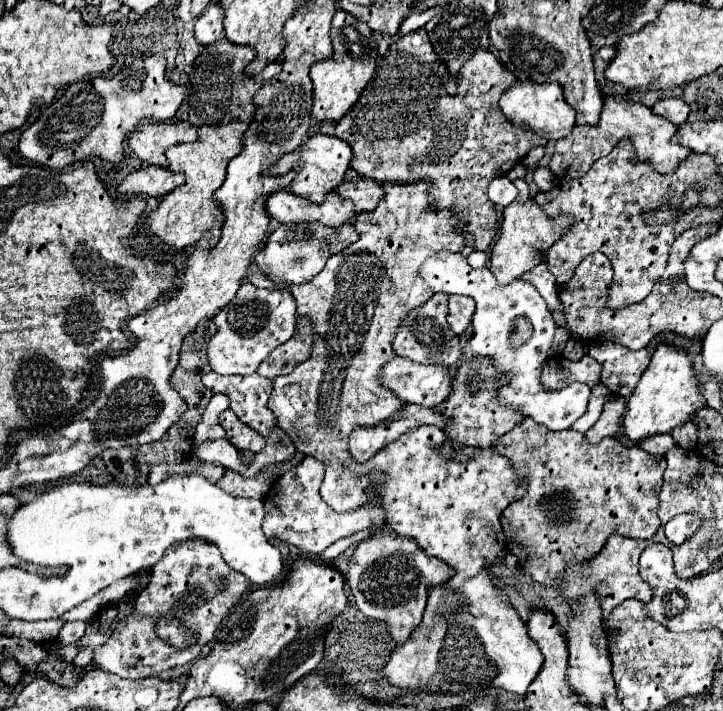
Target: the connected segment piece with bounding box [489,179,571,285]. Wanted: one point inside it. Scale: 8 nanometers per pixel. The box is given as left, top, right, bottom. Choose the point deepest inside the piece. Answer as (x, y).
(525, 234)

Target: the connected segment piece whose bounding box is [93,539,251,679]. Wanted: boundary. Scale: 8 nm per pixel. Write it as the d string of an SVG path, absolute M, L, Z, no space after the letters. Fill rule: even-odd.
M189 539L185 543L175 543L167 555L153 567L153 575L149 585L137 595L133 603L133 613L117 623L111 639L95 651L93 663L109 673L127 677L127 679L143 679L155 675L159 671L167 671L185 663L191 663L201 653L199 647L205 647L213 639L213 631L217 625L229 615L229 609L239 603L245 591L249 591L251 583L239 571L233 571L223 561L219 549L213 543ZM171 615L185 621L193 631L199 633L197 645L175 651L167 643L163 643L155 632L155 617Z

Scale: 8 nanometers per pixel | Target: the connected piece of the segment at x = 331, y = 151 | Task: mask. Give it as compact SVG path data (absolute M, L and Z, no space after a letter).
M317 133L311 139L307 139L299 149L295 149L295 151L283 155L279 161L275 161L275 165L269 167L269 173L273 177L285 175L285 171L289 173L291 169L295 169L295 165L301 165L301 169L297 171L293 181L287 185L287 191L297 197L303 197L311 203L321 203L325 193L333 191L339 183L343 183L343 175L349 167L349 161L351 161L351 147L345 141L341 141L339 137Z

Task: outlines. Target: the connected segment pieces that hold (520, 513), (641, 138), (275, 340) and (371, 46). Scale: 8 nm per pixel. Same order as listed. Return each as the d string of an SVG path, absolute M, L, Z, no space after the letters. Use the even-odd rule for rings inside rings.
M531 417L513 428L499 439L499 454L513 463L513 469L527 483L529 491L521 499L509 503L501 515L501 525L507 535L507 547L517 555L521 567L539 583L547 587L557 587L559 577L565 571L567 561L585 561L593 553L599 553L609 535L631 535L631 539L651 539L659 529L659 517L655 515L659 491L663 487L665 457L651 455L641 447L623 447L617 439L605 437L597 445L585 441L585 437L573 429L551 431Z
M605 97L599 125L595 125L595 127L579 127L577 125L569 137L559 139L549 167L557 179L581 177L599 157L607 155L627 135L635 145L639 161L649 161L655 167L655 171L659 171L659 173L673 173L691 155L689 147L683 147L683 145L677 145L671 141L673 131L675 131L675 125L667 119L657 117L649 107L645 107L641 103L631 103L631 101L625 101L619 97Z
M243 281L233 301L215 315L213 323L217 331L207 345L211 369L221 375L249 375L275 347L291 339L295 331L295 299L289 289L257 289Z
M337 9L331 25L331 43L333 43L333 55L311 67L311 81L313 81L311 115L317 121L339 121L349 111L349 107L353 107L357 95L363 91L365 83L373 77L375 71L377 43L373 31L361 19L353 17L343 9Z

